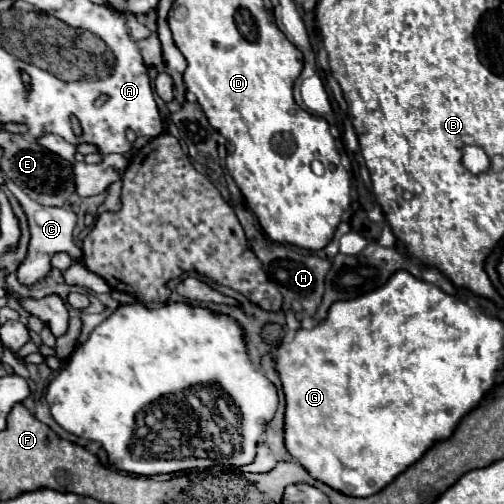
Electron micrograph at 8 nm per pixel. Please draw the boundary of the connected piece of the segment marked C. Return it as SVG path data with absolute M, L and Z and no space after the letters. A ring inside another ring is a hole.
M6 185L6 187L18 199L18 203L22 205L22 209L26 213L26 219L28 219L28 227L30 227L28 255L16 267L16 279L22 285L34 285L38 279L48 275L48 271L50 271L50 255L54 255L58 251L80 251L80 247L76 247L76 243L72 241L72 231L76 227L76 215L74 215L74 211L70 207L44 207L44 205L32 201L22 189L16 189L16 185Z

